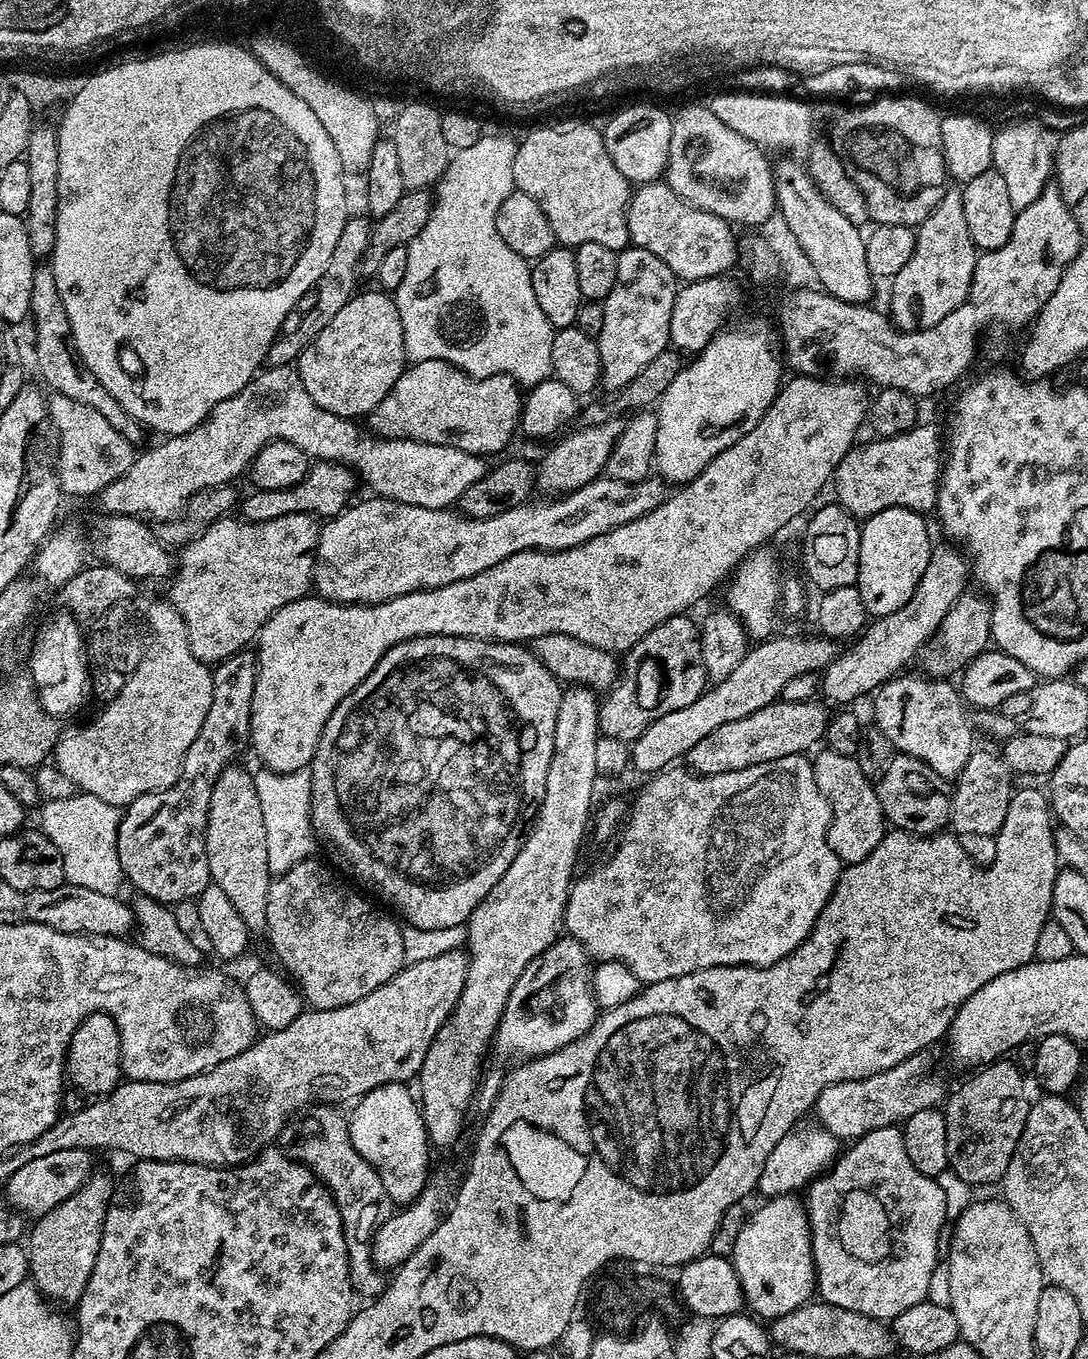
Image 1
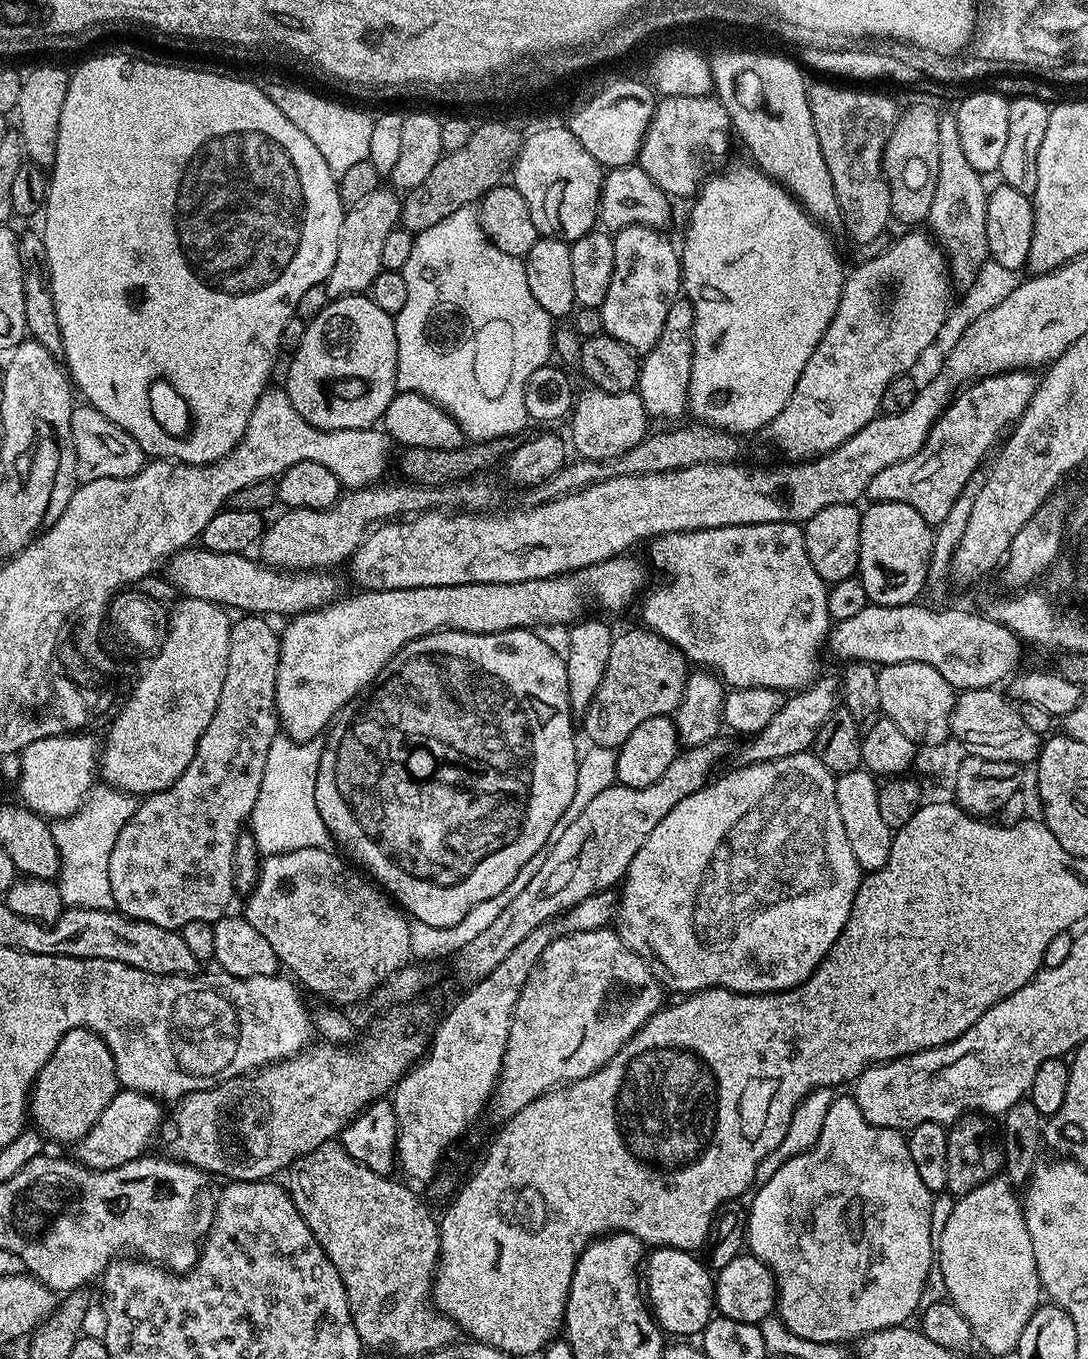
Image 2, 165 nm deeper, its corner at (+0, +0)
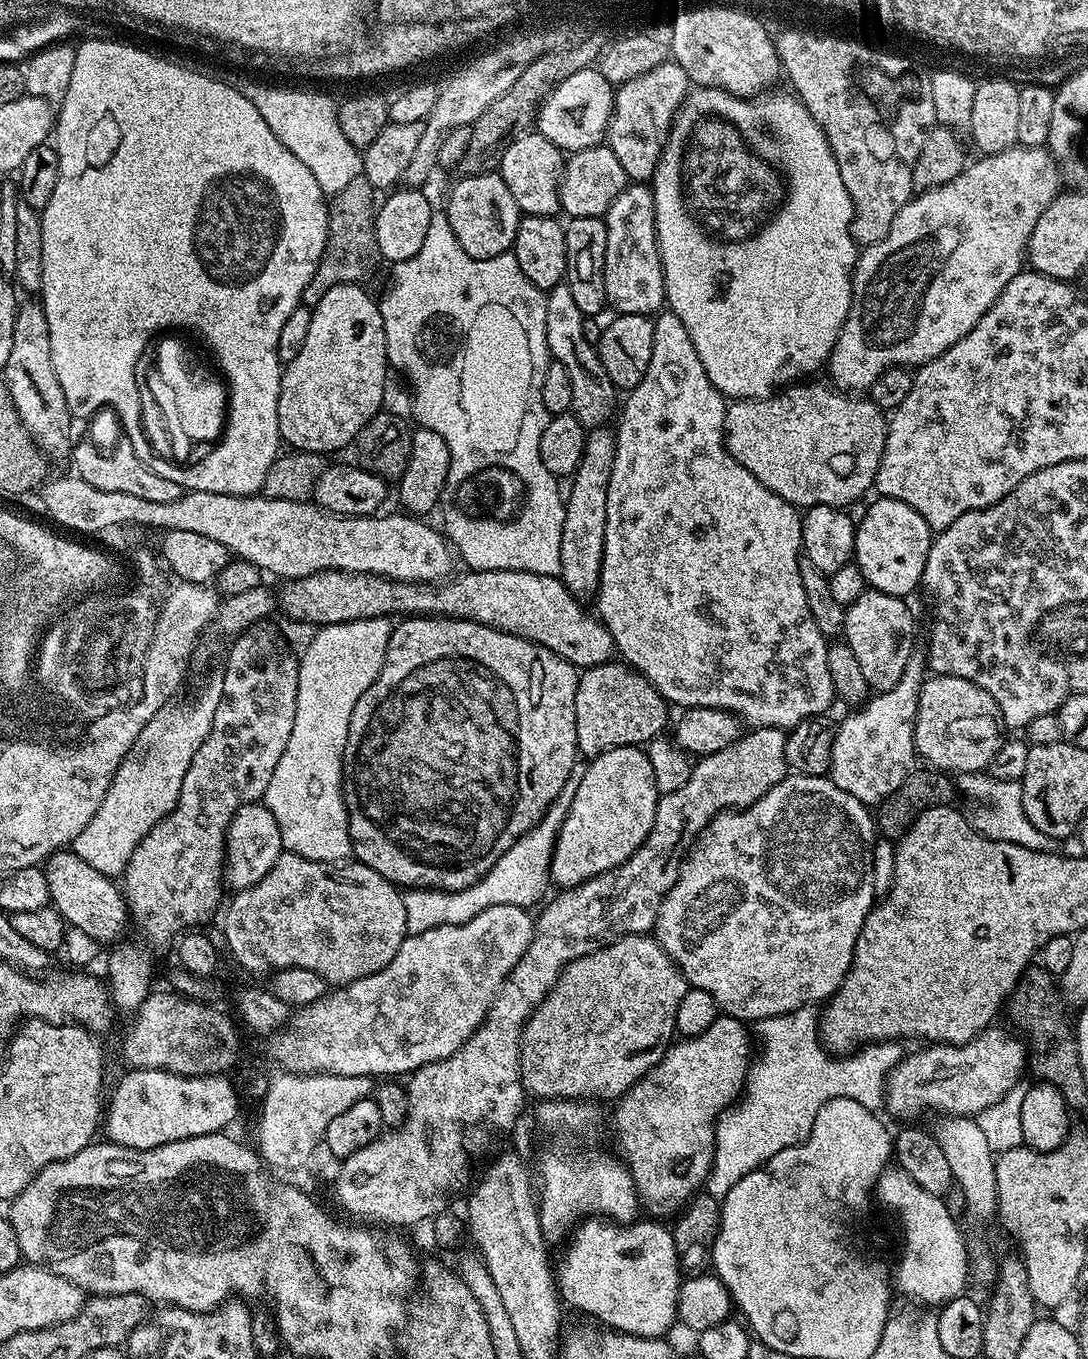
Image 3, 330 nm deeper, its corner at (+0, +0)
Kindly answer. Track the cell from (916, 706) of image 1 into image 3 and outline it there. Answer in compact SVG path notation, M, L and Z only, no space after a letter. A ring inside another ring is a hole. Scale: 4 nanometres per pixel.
M866 590L844 609L843 643L854 650L862 675L873 693L888 692L902 678L906 662L914 654L912 639L916 636L916 620L908 609L909 601L899 596Z

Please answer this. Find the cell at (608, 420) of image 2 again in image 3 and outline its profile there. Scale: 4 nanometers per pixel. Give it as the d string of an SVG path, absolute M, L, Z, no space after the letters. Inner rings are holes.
M562 283L553 288L547 289L548 301L546 302L546 342L548 343L548 351L551 359L566 366L566 374L570 374L570 390L572 391L572 415L578 418L578 422L585 430L598 428L609 423L608 419L613 419L614 409L617 407L616 395L618 389L613 384L612 379L606 374L606 370L600 361L599 351L590 341L584 337L584 324L586 317L582 314L582 310L578 310L577 304L574 303L574 297L570 294L570 286L568 283Z

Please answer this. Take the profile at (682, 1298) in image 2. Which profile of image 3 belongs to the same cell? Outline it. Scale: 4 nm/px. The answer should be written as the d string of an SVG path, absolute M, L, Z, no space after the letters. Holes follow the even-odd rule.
M588 1218L579 1225L576 1237L568 1246L568 1253L564 1256L564 1261L561 1262L560 1268L558 1264L558 1271L555 1273L556 1287L560 1293L560 1299L565 1305L568 1304L572 1308L581 1308L588 1316L593 1316L596 1320L601 1320L602 1323L608 1324L609 1329L623 1332L630 1336L650 1336L653 1338L664 1338L669 1334L668 1331L672 1328L672 1323L675 1325L678 1320L678 1313L676 1307L680 1301L680 1285L682 1283L682 1269L680 1267L680 1259L676 1253L674 1246L674 1238L672 1237L672 1228L666 1226L663 1228L663 1223L657 1222L655 1219L647 1218L637 1219L630 1224L617 1224L607 1218Z

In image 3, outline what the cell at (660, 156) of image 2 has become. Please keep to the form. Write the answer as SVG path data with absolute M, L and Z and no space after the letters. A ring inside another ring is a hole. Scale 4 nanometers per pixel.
M674 62L659 64L615 89L606 143L614 150L614 158L622 162L622 170L626 170L629 181L651 181L668 131L672 129L672 119L680 111L680 103L687 98L689 91L686 70Z

